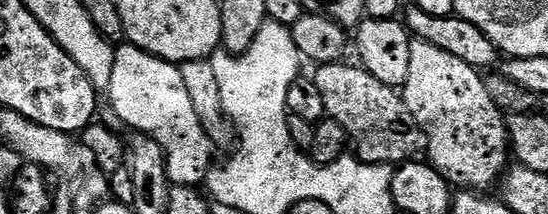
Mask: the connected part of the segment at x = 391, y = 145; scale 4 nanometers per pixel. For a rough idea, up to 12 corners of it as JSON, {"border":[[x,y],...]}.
{"border":[[361,65],[313,71],[326,117],[364,162],[417,159],[426,136],[401,93]]}

